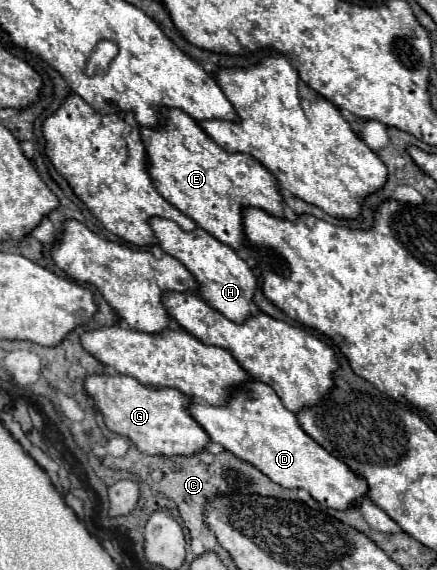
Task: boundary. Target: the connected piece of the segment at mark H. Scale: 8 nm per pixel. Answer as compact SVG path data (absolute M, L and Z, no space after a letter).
M161 217L151 219L151 227L155 231L155 237L161 249L169 253L171 257L179 259L193 273L193 277L201 285L199 289L201 297L209 301L213 309L217 309L219 313L223 313L227 319L235 323L247 321L251 317L251 303L257 289L257 277L231 247L219 243L201 227L195 227L191 233L185 233L177 223L169 219L161 219Z

